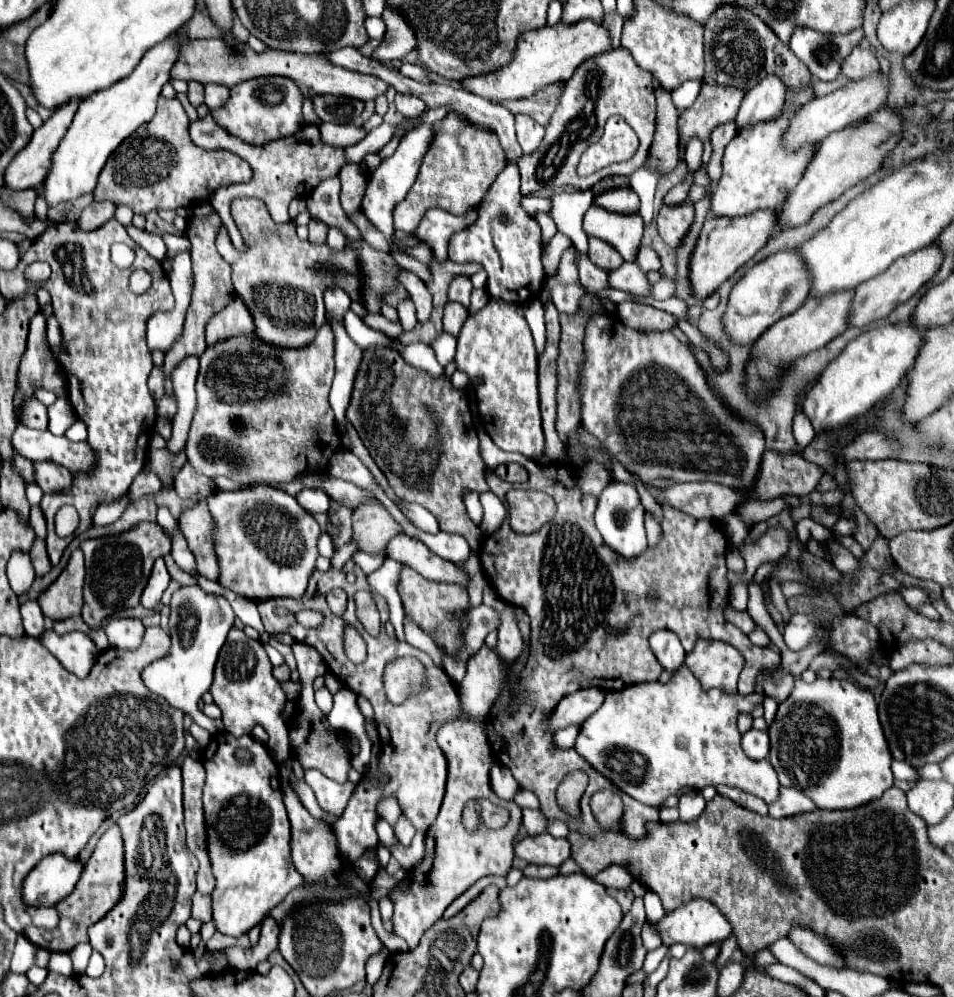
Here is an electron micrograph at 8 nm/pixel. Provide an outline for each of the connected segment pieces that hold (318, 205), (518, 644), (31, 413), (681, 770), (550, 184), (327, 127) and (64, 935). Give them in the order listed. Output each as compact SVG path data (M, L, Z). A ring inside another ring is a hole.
M330 177L320 181L318 187L306 197L306 207L310 217L326 223L328 227L340 227L350 239L360 239L358 229L346 219L344 209L340 205L340 179Z
M492 587L484 589L484 605L490 605L496 611L500 611L502 623L498 627L498 647L496 649L498 649L498 653L502 655L502 659L506 663L514 663L522 653L524 641L522 641L522 633L518 629L518 623L514 619L512 605L498 599L498 595L494 595Z
M36 397L26 399L20 415L22 423L32 429L46 429L48 427L48 415L46 415L46 405L42 405Z
M686 663L682 665L682 671L678 671L678 675L674 675L668 683L660 683L660 681L650 681L650 683L640 683L640 685L630 685L630 687L626 687L626 689L620 689L620 691L610 691L610 693L606 693L606 701L602 703L602 707L596 711L596 713L592 713L584 723L582 723L582 731L578 733L578 739L576 739L576 745L574 745L574 749L578 751L578 755L582 755L582 759L586 759L596 771L600 771L600 775L604 775L606 779L610 779L620 791L624 791L626 795L630 795L630 797L634 797L636 801L640 801L640 803L644 803L644 805L650 805L650 807L654 807L654 809L660 809L662 807L662 803L670 797L670 795L676 795L682 787L698 787L698 789L702 789L702 787L706 787L706 785L712 785L712 787L716 787L716 785L730 785L730 787L738 787L738 789L742 789L742 791L746 791L746 793L752 793L752 795L756 795L756 797L760 797L760 799L764 799L768 805L770 803L774 803L774 799L778 799L778 789L780 789L780 783L778 783L778 775L776 775L776 771L774 771L774 767L770 767L770 761L754 761L754 759L750 759L750 757L746 757L746 753L742 751L741 747L741 733L738 733L738 729L736 729L736 717L738 717L738 713L742 713L742 711L752 711L754 707L758 707L762 701L764 701L764 693L750 693L750 695L738 695L738 693L724 693L724 691L720 691L720 689L710 689L710 691L704 691L702 687L700 687L700 683L698 683L698 679L694 679L694 675L690 673L690 669L686 667Z
M620 47L620 49L612 49L612 51L606 51L588 59L566 81L566 89L562 93L560 105L554 111L550 123L546 125L546 135L544 135L542 145L532 155L522 155L522 159L518 159L516 163L522 175L522 187L520 187L522 195L530 195L536 191L552 191L562 185L574 185L578 189L592 189L592 185L596 185L604 177L632 175L636 169L644 165L648 157L648 149L654 137L654 119L656 119L656 99L654 99L650 73L642 71L642 67L634 63L634 57L630 55L630 51ZM614 113L622 115L626 123L636 131L640 139L640 147L636 155L624 163L614 163L612 171L602 169L594 175L578 177L576 165L578 165L582 151L602 135L606 119Z
M320 123L322 143L330 143L332 147L348 147L364 139L366 131L356 125L334 125L334 123Z
M112 825L98 841L94 853L90 855L90 859L84 865L84 871L74 887L74 891L62 899L56 909L60 913L60 925L58 929L54 929L52 933L48 931L36 931L36 927L26 929L26 937L36 943L38 947L46 949L46 951L72 951L78 943L86 943L88 941L88 933L86 929L100 921L110 907L116 905L116 901L122 895L122 885L124 885L124 849L122 849L122 835L120 829L116 825Z

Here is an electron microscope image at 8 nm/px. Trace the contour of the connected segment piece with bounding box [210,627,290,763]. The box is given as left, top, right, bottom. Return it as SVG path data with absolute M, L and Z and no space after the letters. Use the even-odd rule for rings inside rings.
M232 627L228 633L228 639L220 651L214 683L210 687L210 693L214 695L214 703L222 709L222 721L224 729L234 735L242 737L252 733L254 725L262 725L270 735L270 753L276 763L282 763L288 759L288 725L280 717L282 705L286 701L286 695L272 675L272 663L258 639L250 639L244 631Z

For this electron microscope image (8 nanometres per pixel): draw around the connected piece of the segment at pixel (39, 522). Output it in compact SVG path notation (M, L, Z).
M32 507L30 509L30 527L34 529L36 537L40 537L40 539L46 537L46 519L44 519L40 507Z

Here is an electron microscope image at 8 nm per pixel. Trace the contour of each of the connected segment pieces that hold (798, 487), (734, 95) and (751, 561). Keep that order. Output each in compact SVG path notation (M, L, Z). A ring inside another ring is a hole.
M766 451L760 475L752 495L756 499L774 499L778 495L808 495L816 489L824 471L802 455L778 455Z
M702 81L700 95L678 117L680 143L686 145L692 137L698 137L702 143L706 143L714 127L734 121L742 97L744 93L740 89L708 85Z
M768 529L758 541L750 544L743 543L738 549L746 561L746 569L744 569L744 573L728 571L730 589L734 589L734 583L746 583L746 577L752 577L754 571L762 563L768 563L772 559L782 557L788 549L788 531Z

